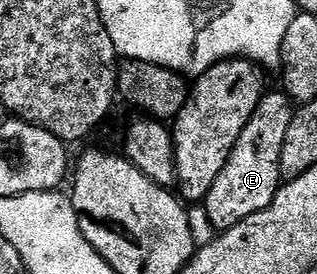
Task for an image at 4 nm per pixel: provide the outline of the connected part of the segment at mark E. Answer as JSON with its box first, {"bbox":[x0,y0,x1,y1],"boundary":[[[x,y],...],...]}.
{"bbox":[204,90,296,232],"boundary":[[[267,90],[262,96],[252,121],[244,125],[240,141],[236,141],[220,177],[216,177],[216,185],[212,185],[204,200],[206,215],[218,226],[219,232],[240,225],[240,221],[252,217],[252,213],[268,209],[284,182],[280,153],[284,149],[284,137],[288,137],[288,125],[292,125],[296,107],[285,90],[277,90]]]}

